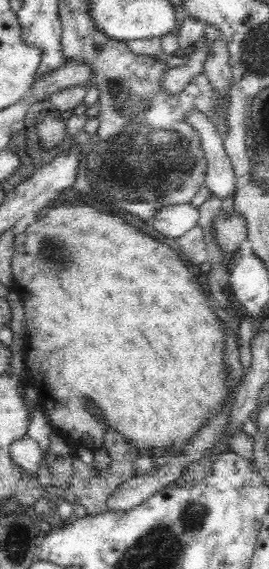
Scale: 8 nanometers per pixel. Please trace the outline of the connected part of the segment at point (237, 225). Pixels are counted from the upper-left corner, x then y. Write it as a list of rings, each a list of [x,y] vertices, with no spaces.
[[[234,214],[232,217],[221,215],[214,223],[216,240],[222,249],[225,249],[226,261],[231,259],[233,251],[242,244],[246,244],[247,226],[241,216]]]

